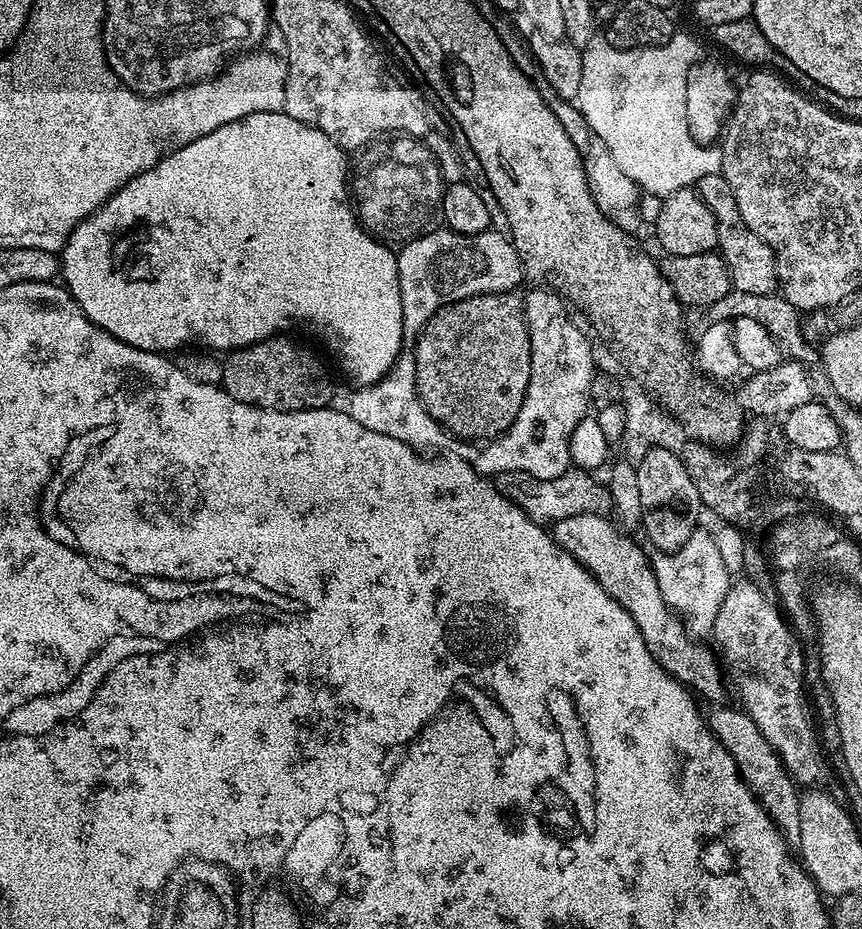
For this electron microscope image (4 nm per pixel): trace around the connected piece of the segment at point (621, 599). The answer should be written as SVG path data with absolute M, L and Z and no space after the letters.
M583 512L582 514L574 514L570 518L555 521L551 525L550 531L556 545L570 553L625 608L630 614L630 618L634 618L634 622L638 626L642 638L647 642L649 650L653 652L657 660L660 661L660 665L671 676L679 680L681 684L691 686L697 693L700 691L706 699L716 700L712 702L723 701L720 699L724 696L726 676L722 671L722 664L717 653L711 647L709 647L710 649L703 648L702 645L695 644L691 640L693 637L690 635L685 621L677 613L673 612L668 603L662 598L653 561L651 559L648 561L647 554L628 537L631 535L627 531L621 530L611 519L609 519L610 521L608 519L607 515L598 512Z

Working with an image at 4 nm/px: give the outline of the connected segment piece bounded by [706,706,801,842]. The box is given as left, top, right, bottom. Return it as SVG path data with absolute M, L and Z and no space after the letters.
M716 706L712 713L707 713L706 723L712 732L720 741L722 746L726 746L726 750L736 759L737 766L740 767L740 774L744 777L748 787L756 793L764 809L768 811L768 815L772 817L772 821L776 823L776 827L784 833L784 839L789 842L796 842L800 839L800 798L801 793L798 791L798 785L792 779L792 775L786 770L786 766L780 761L780 756L774 750L774 746L770 746L770 742L766 742L766 738L762 734L762 730L758 730L758 726L754 726L754 722L749 718L747 712L739 707L720 708L724 706Z

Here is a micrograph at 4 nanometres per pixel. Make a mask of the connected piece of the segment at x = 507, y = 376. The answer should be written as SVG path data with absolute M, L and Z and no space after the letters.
M496 292L489 300L487 296L471 296L438 309L422 334L416 340L414 359L420 366L420 391L428 408L444 420L449 427L455 428L466 436L490 436L500 432L508 421L514 422L522 402L532 386L530 358L532 351L526 342L504 344L500 336L492 337L492 328L488 325L488 304L492 304L492 320L496 324L508 324L516 312L515 295Z

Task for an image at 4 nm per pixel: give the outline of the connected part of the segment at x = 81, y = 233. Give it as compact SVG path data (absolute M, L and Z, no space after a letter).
M259 112L258 114L250 114L241 120L230 122L226 126L218 126L218 130L214 130L210 134L206 134L202 138L198 138L194 142L190 142L181 148L173 148L166 156L161 156L160 161L156 163L150 170L146 170L142 174L138 174L134 178L130 178L130 182L126 182L126 186L122 186L117 192L111 196L94 214L90 214L81 224L68 235L68 241L64 243L62 251L59 253L60 261L59 275L62 277L63 287L76 299L77 306L86 314L86 318L90 318L90 322L97 324L102 330L106 330L114 338L118 338L122 342L134 346L143 352L158 352L161 354L172 354L175 348L180 348L183 344L205 344L205 349L216 350L212 348L224 348L223 350L231 350L234 348L245 348L251 344L257 344L263 340L269 340L274 335L287 333L287 328L292 328L295 324L309 324L318 335L324 336L324 340L328 343L328 348L334 355L340 359L340 364L344 367L344 372L352 380L357 380L357 385L371 386L380 383L385 376L391 373L396 366L396 361L401 359L402 349L404 348L404 327L402 326L402 294L398 286L398 266L396 259L387 256L386 253L380 252L381 245L374 242L373 237L362 227L353 205L350 203L350 160L346 157L345 149L340 148L326 134L322 134L322 130L310 127L309 124L298 122L294 118L290 118L285 112Z

